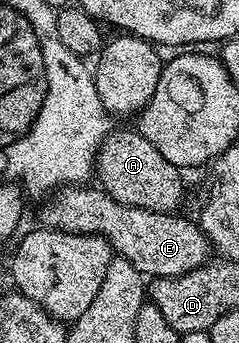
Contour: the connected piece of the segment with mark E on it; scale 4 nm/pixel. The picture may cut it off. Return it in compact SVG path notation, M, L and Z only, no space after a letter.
M66 186L57 203L49 203L42 209L40 222L56 231L103 237L120 258L131 261L146 277L182 275L210 258L210 241L194 220L192 223L178 213L128 207L115 201L106 191L89 186Z

